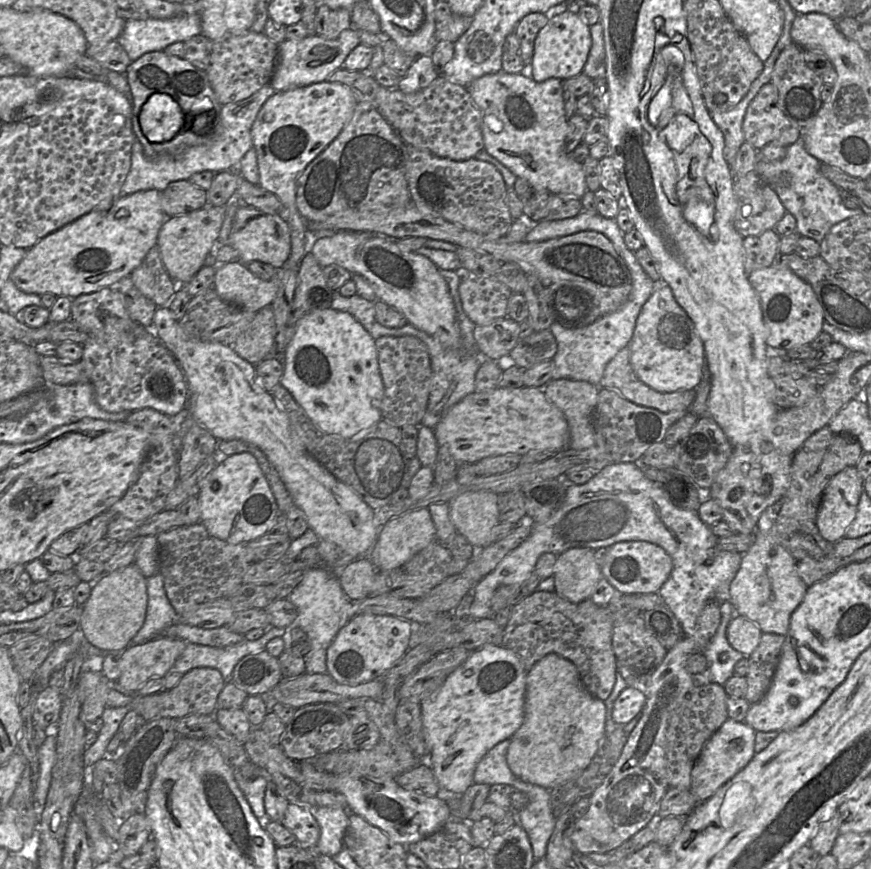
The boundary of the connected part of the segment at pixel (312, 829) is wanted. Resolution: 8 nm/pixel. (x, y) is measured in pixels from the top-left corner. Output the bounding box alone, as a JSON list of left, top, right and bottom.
[281,803,320,847]

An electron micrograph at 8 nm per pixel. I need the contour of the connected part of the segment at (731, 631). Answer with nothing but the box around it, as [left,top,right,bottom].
[726,615,761,657]

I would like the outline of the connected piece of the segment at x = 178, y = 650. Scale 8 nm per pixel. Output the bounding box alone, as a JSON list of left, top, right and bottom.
[117,637,186,692]

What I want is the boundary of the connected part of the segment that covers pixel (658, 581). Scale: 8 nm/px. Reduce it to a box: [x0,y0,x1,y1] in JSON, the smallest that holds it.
[601,541,672,595]

